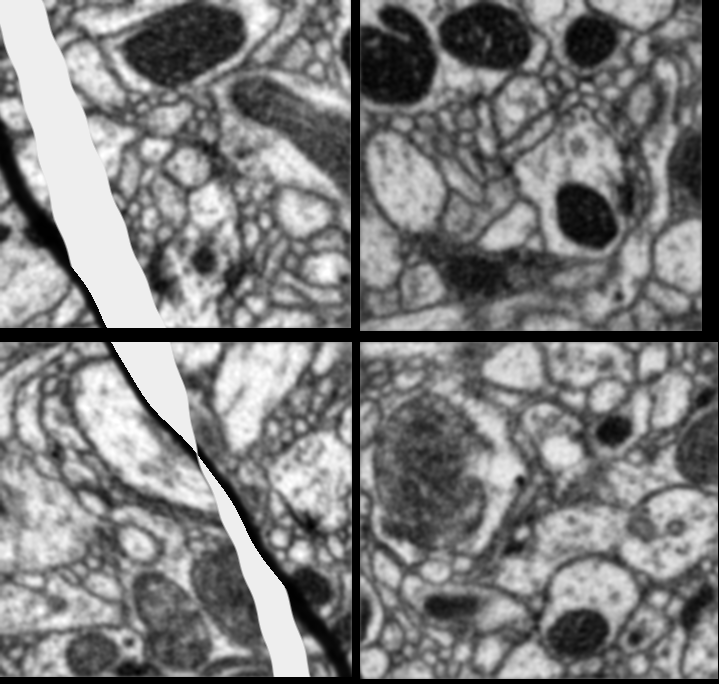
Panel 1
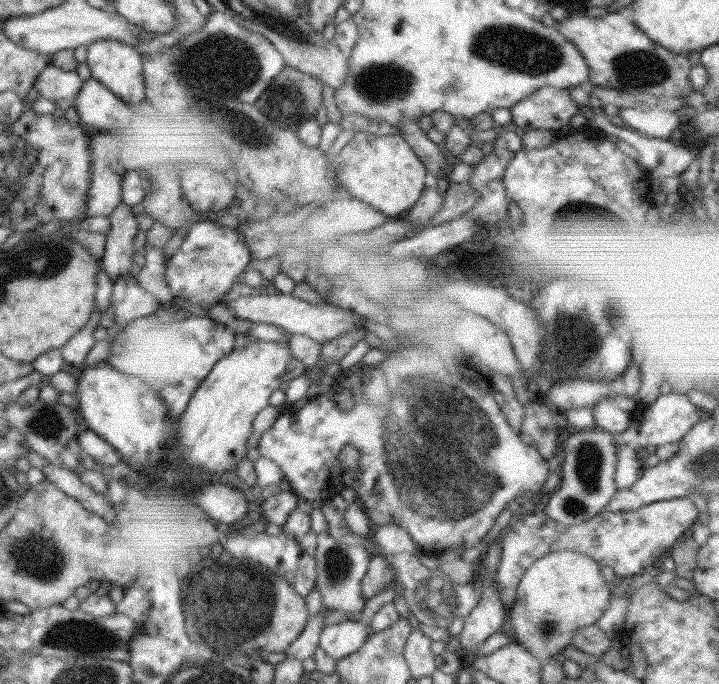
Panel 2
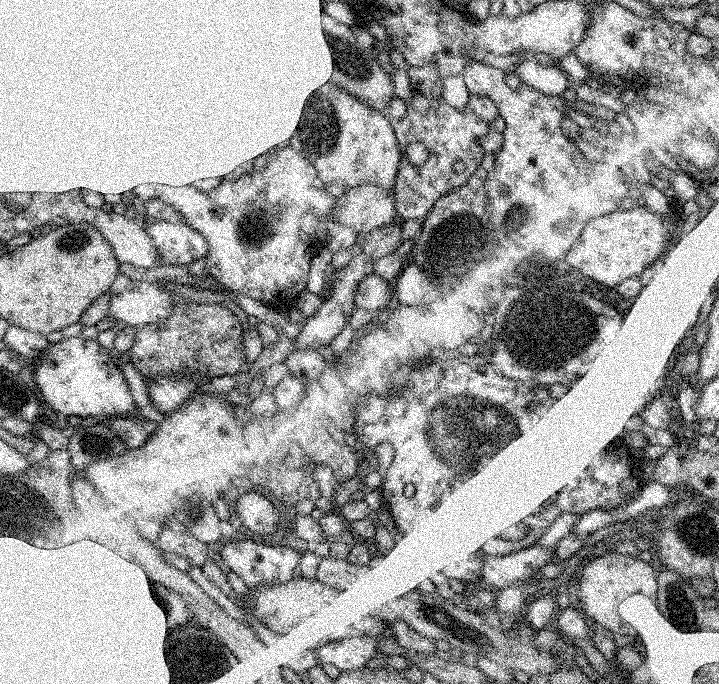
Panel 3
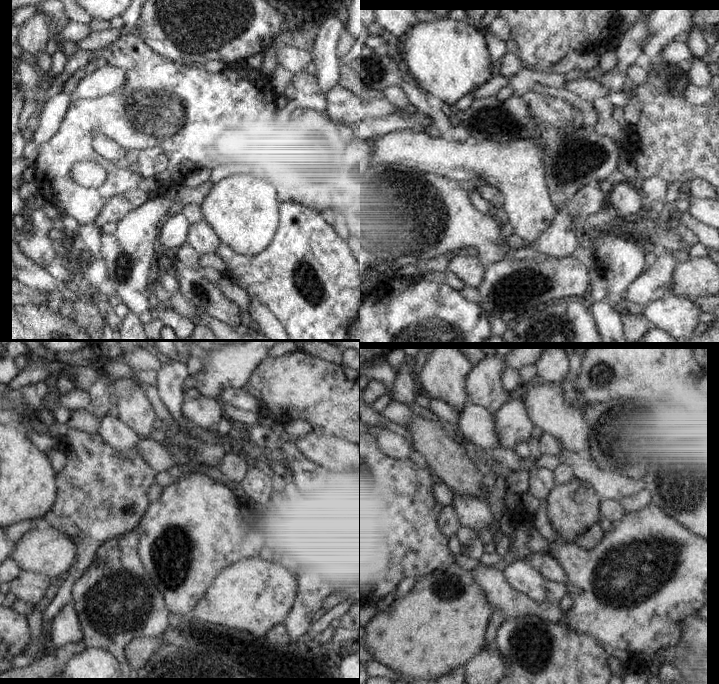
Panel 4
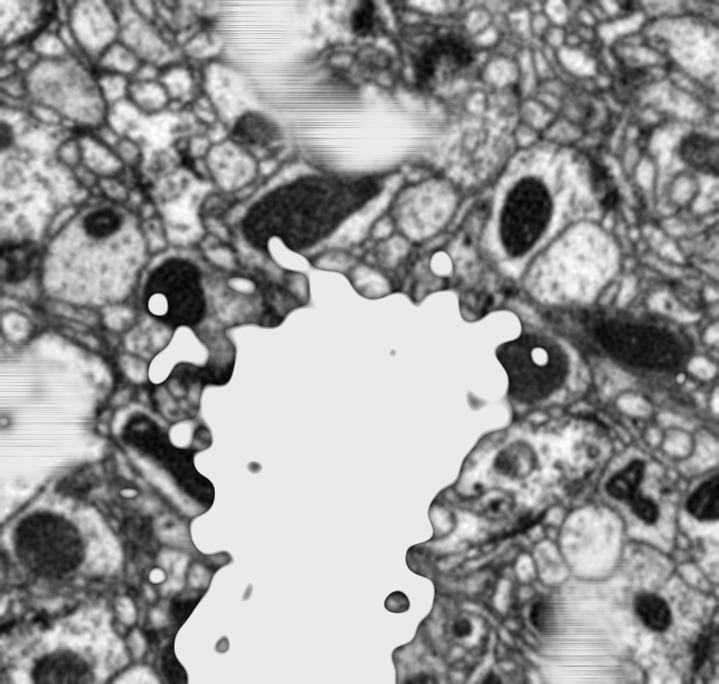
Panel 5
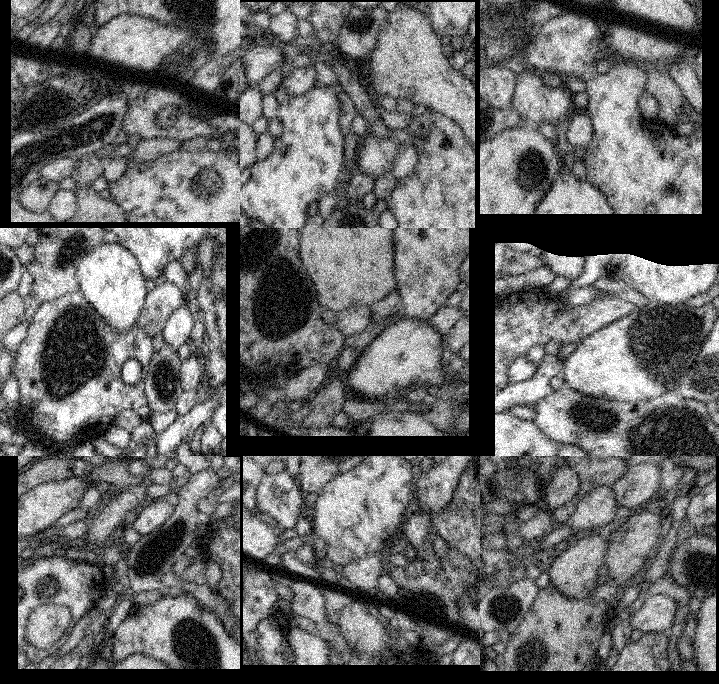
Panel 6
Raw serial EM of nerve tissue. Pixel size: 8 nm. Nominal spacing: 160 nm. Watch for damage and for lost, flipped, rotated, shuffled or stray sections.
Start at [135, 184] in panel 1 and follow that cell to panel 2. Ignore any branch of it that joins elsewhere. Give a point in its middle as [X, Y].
[117, 258]

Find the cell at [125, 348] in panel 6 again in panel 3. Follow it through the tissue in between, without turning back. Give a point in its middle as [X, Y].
[704, 680]

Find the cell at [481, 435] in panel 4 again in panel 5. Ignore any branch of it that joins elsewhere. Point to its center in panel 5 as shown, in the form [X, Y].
[150, 95]

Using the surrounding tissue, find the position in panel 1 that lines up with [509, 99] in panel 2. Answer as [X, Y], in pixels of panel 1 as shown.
[497, 88]

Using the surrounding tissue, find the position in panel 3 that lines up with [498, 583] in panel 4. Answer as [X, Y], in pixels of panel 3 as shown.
[134, 228]

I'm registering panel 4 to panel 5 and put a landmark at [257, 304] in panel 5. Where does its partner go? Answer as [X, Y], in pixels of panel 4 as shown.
[607, 651]

